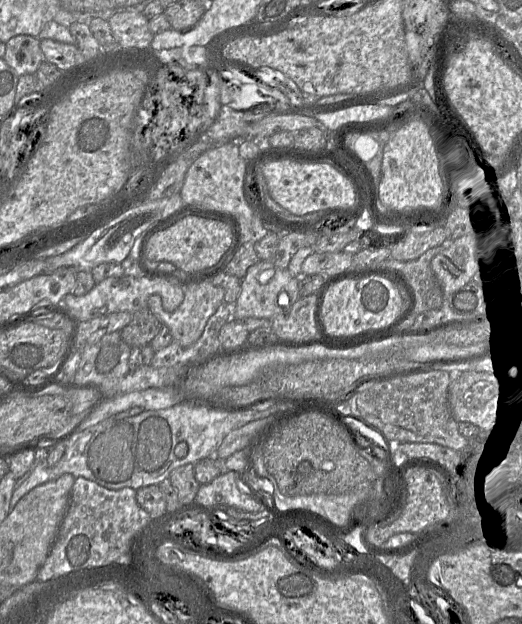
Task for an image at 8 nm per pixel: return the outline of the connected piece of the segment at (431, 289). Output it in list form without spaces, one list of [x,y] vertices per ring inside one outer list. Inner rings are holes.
[[[446,244],[428,249],[414,260],[399,261],[392,257],[380,265],[399,270],[411,285],[415,295],[415,313],[423,313],[430,309],[440,308],[444,301],[444,292],[431,268],[431,261],[440,253]]]

